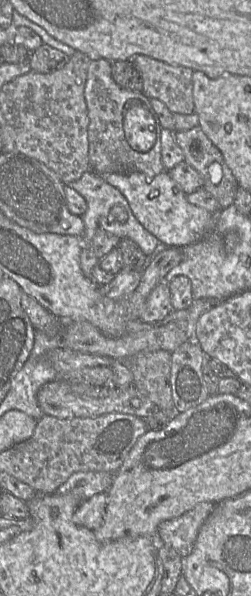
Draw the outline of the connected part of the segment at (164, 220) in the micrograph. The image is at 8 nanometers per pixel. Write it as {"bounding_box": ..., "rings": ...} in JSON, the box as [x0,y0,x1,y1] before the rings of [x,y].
{"bounding_box":[100,171,215,248],"rings":[[[168,171],[154,177],[140,172],[106,173],[100,176],[123,194],[139,223],[168,248],[194,244],[215,229],[214,214],[191,204],[186,198],[187,194],[172,180]]]}

